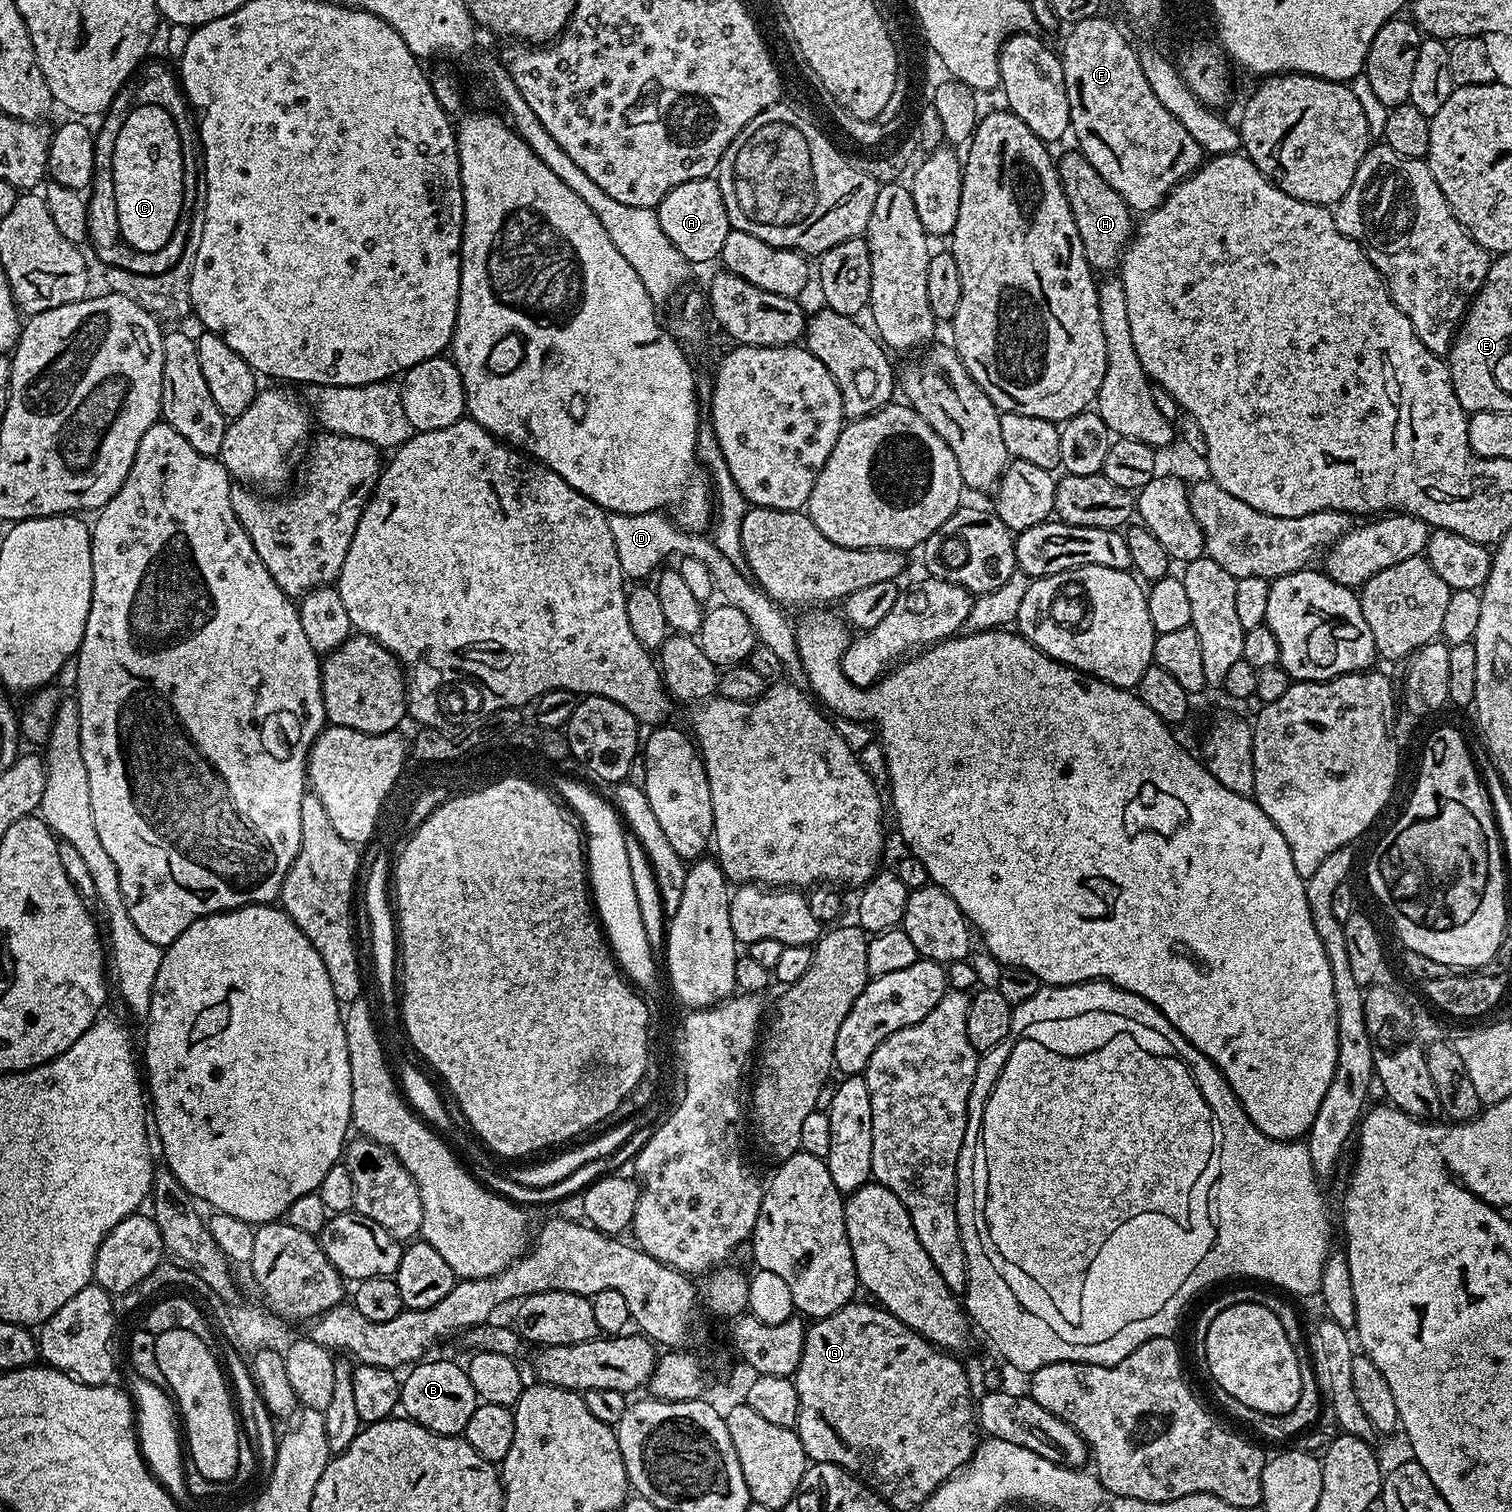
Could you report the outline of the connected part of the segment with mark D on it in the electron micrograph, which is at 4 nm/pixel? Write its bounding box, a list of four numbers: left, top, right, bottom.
[608,512,808,689]

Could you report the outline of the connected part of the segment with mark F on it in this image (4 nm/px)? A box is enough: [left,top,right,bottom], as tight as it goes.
[1058,14,1206,213]

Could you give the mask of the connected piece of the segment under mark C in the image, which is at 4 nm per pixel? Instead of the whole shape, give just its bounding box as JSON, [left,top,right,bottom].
[112,103,184,252]

